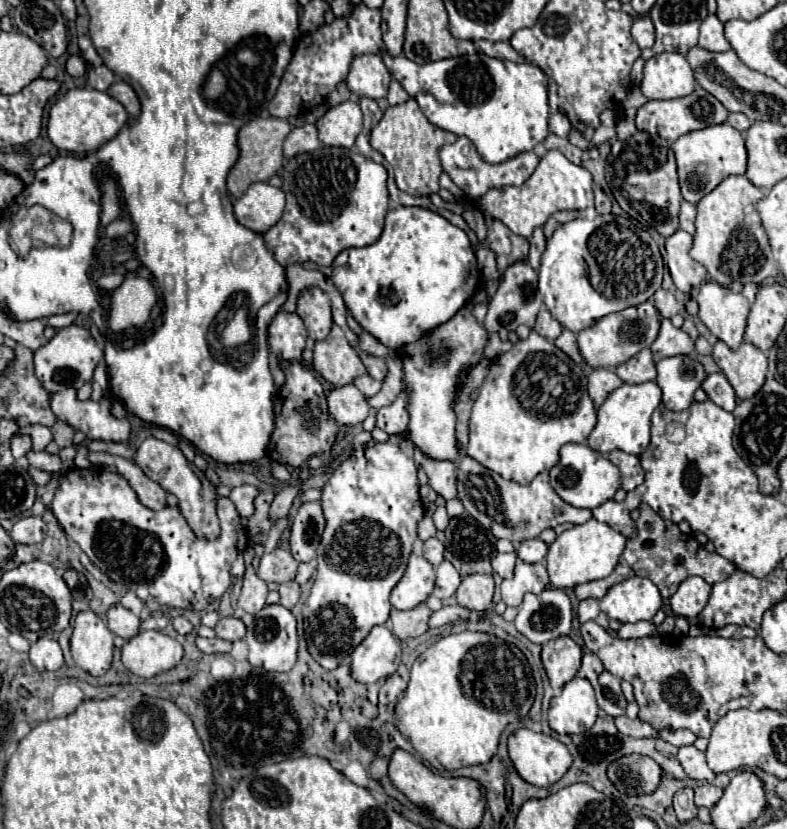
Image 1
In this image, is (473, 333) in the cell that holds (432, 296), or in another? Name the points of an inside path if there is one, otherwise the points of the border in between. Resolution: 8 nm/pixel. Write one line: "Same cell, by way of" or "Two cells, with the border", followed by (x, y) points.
Two cells, with the border (400, 355), (402, 355), (405, 346), (421, 340), (431, 330), (436, 330), (441, 324), (449, 322), (453, 316), (456, 316), (472, 300)

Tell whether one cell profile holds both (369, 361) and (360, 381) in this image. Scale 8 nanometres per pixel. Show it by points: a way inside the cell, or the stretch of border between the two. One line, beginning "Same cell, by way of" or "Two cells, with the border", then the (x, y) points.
Two cells, with the border (366, 373), (371, 378), (374, 378), (374, 381), (379, 381), (382, 383)

